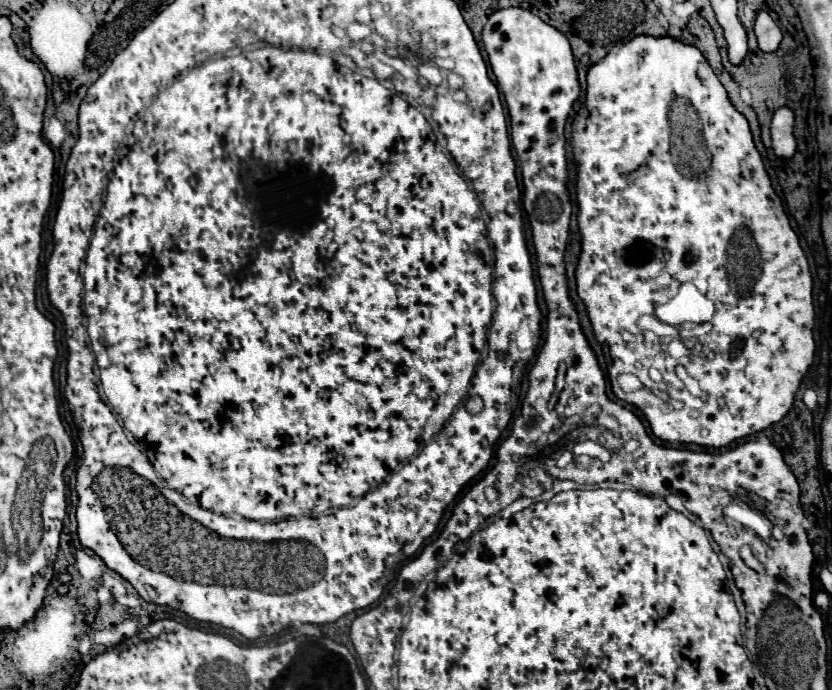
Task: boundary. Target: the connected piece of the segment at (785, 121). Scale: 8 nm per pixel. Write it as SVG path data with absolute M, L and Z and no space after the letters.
M780 108L774 112L772 124L770 124L770 134L772 134L772 148L774 148L776 156L780 156L780 158L790 158L796 150L792 126L794 126L794 114L790 108Z

